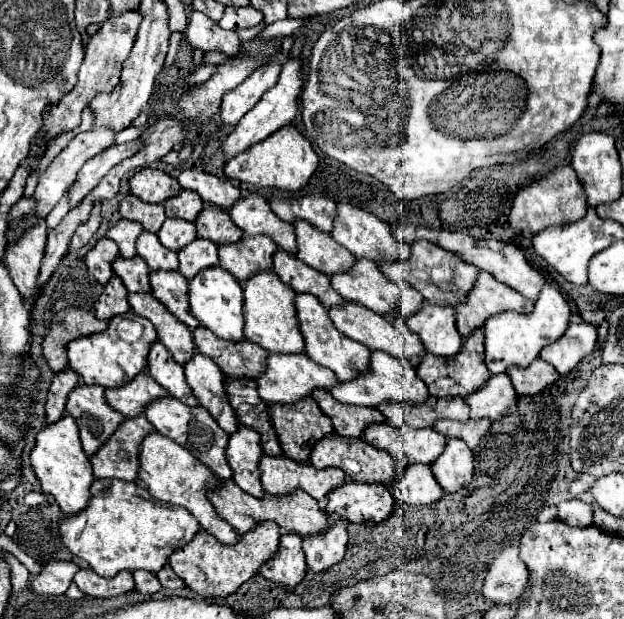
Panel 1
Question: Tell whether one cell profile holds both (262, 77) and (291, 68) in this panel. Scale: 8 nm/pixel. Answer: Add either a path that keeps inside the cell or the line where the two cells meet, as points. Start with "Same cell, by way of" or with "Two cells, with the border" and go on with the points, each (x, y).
Two cells, with the border (232, 128), (236, 128), (240, 119), (254, 108), (254, 105), (260, 101), (262, 95), (270, 87), (276, 85), (282, 68), (281, 63)

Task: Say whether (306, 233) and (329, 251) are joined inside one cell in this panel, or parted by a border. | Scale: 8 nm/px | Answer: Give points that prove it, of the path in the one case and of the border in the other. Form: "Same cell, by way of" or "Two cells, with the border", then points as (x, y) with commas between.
Same cell, by way of (321, 252)

